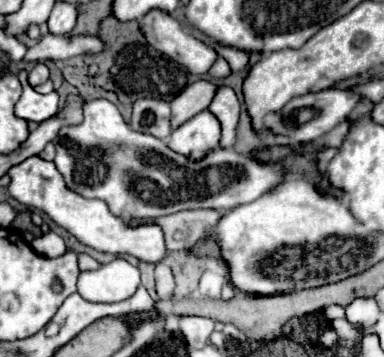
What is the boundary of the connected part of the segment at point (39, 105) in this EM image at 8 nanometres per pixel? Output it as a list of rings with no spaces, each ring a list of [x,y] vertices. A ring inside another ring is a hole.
[[[21,70],[18,74],[22,85],[22,95],[20,100],[16,102],[16,116],[26,118],[30,122],[40,122],[40,120],[46,120],[58,112],[58,108],[60,108],[58,94],[56,92],[50,92],[50,94],[36,92],[28,84],[28,74],[26,70]]]

